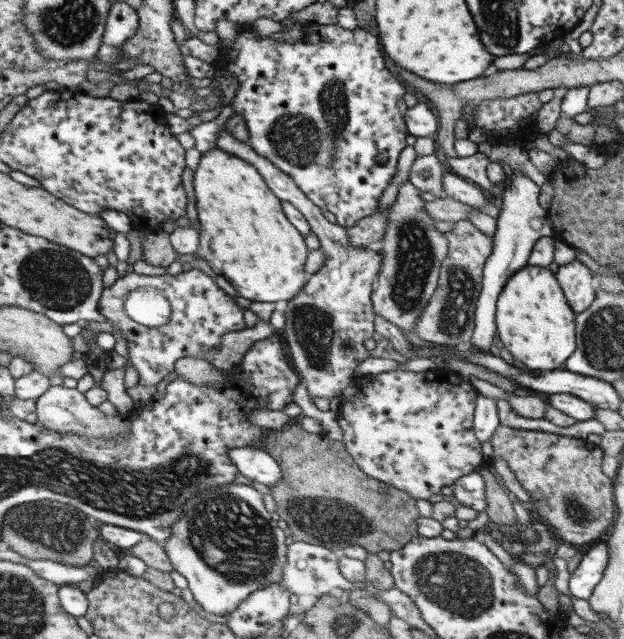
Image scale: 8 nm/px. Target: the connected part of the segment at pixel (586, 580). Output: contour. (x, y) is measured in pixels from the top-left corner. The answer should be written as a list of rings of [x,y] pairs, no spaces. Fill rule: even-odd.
[[[594,544],[586,554],[583,554],[579,566],[570,574],[568,588],[575,598],[587,600],[593,587],[603,576],[607,563],[607,544]]]

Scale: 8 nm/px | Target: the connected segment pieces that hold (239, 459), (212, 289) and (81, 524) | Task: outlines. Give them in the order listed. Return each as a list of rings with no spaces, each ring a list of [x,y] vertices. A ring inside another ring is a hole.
[[[261,446],[235,447],[230,451],[231,461],[239,467],[239,472],[268,488],[283,480],[283,467],[277,459]]]
[[[198,269],[182,271],[176,275],[148,276],[132,272],[117,279],[117,282],[104,290],[99,304],[99,311],[105,320],[111,322],[113,331],[123,331],[129,341],[128,364],[139,374],[141,385],[161,386],[169,372],[176,371],[177,360],[185,356],[205,359],[207,353],[217,353],[221,349],[221,337],[231,331],[247,328],[245,324],[245,307],[235,300],[217,282]],[[141,287],[155,287],[169,299],[172,306],[172,317],[169,323],[159,327],[150,327],[131,318],[124,304],[128,295]]]
[[[51,500],[19,504],[3,520],[3,546],[35,561],[53,560],[67,566],[87,566],[91,560],[96,560],[94,545],[102,538],[97,524],[87,524],[85,516],[71,504]]]

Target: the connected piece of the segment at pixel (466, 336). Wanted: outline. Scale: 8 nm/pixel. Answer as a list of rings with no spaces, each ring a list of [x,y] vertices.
[[[466,218],[445,234],[449,238],[450,251],[441,267],[438,291],[423,311],[416,333],[419,338],[437,344],[469,345],[475,332],[475,311],[483,289],[484,269],[487,259],[494,251],[494,237],[481,232]]]

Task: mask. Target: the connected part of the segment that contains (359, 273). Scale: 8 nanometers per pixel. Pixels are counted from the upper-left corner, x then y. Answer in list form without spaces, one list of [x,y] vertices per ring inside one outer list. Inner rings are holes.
[[[223,126],[221,134],[219,134],[218,148],[245,160],[249,164],[255,165],[255,168],[258,168],[267,184],[270,185],[271,190],[282,201],[285,200],[294,204],[307,217],[312,232],[315,232],[322,242],[322,248],[325,250],[325,254],[327,254],[325,266],[320,268],[317,273],[313,274],[313,276],[308,279],[306,288],[295,300],[288,302],[287,309],[285,310],[287,324],[285,324],[285,328],[281,331],[281,334],[285,341],[289,358],[294,368],[300,374],[303,384],[305,384],[307,390],[309,390],[311,400],[315,402],[317,398],[335,398],[335,396],[341,395],[343,390],[347,390],[349,386],[358,383],[355,372],[362,361],[370,357],[370,350],[365,348],[365,340],[371,338],[376,331],[376,312],[374,311],[372,296],[378,282],[379,272],[381,272],[381,268],[383,268],[383,255],[381,255],[381,250],[377,250],[371,246],[355,247],[355,245],[351,243],[351,239],[349,239],[349,228],[338,222],[329,222],[329,220],[323,216],[323,208],[316,205],[315,202],[299,188],[298,184],[291,176],[283,172],[281,168],[277,168],[277,166],[271,163],[267,158],[257,154],[248,142],[243,143],[241,140],[237,140],[235,136],[231,136],[231,134],[227,132],[227,126]]]

